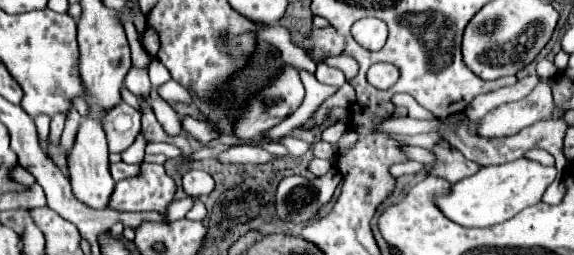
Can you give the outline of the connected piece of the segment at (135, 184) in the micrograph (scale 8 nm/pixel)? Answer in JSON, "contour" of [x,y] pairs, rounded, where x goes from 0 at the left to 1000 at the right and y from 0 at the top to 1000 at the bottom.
{"contour":[[[244,643],[247,675],[202,722],[192,816],[216,831],[275,831],[289,839],[303,792],[307,714],[289,682],[282,643]]]}

